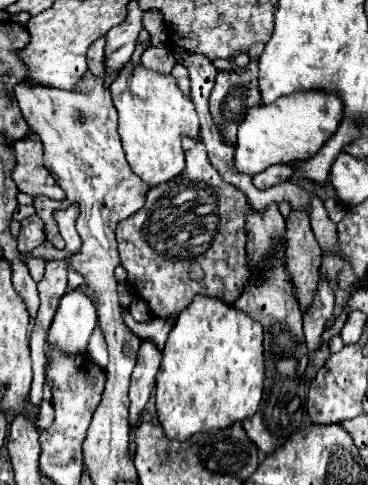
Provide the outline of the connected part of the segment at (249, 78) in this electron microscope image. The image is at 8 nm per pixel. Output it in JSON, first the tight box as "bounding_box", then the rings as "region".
{"bounding_box":[210,58,262,142],"region":[[[250,58],[244,70],[218,72],[216,86],[210,96],[210,112],[214,124],[230,142],[236,142],[236,130],[252,106],[262,104],[258,88],[258,60]]]}

